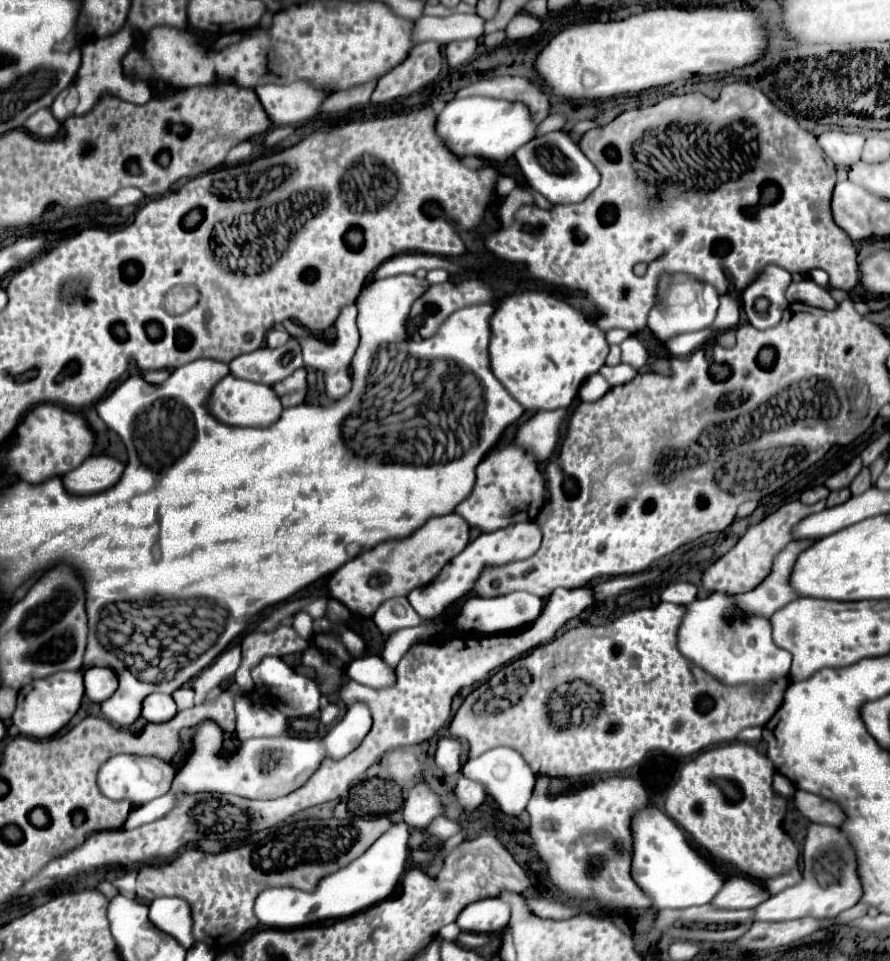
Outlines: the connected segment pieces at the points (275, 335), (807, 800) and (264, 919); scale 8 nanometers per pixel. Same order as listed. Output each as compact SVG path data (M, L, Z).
M270 330L268 336L266 336L266 346L268 348L282 346L284 342L286 342L286 332L282 332L282 330Z
M796 790L794 794L796 800L796 808L810 820L816 824L828 824L828 826L840 826L846 820L844 810L840 808L840 804L820 798L816 794L804 792L804 790Z
M400 822L394 824L390 830L386 830L360 858L356 858L352 864L346 868L340 868L340 872L334 872L320 880L314 892L300 892L296 888L268 888L264 890L254 904L254 914L260 920L264 928L280 928L280 930L290 930L290 928L300 928L300 926L310 926L316 922L326 922L326 920L340 920L354 916L380 900L386 900L392 890L396 888L404 864L408 858L408 824Z

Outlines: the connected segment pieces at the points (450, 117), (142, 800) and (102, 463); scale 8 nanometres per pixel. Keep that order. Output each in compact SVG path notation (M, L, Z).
M472 96L454 98L452 102L448 102L448 106L438 114L436 132L446 142L446 146L458 156L480 156L492 162L502 162L514 156L514 152L522 144L536 138L538 122L532 120L528 106L522 102Z
M120 754L107 760L100 768L97 783L104 796L112 800L124 800L128 798L134 806L144 806L146 802L162 796L168 792L172 780L174 780L174 768L158 758L150 756L128 756Z
M90 456L76 470L68 472L62 482L74 496L90 496L112 488L124 472L124 464L110 456Z

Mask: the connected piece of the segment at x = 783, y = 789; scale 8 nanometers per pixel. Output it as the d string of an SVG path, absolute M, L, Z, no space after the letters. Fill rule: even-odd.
M776 774L774 776L774 790L778 792L778 794L782 794L782 796L792 796L794 794L794 786L792 786L792 782L788 780L788 778L784 778L784 776L780 776L780 774Z

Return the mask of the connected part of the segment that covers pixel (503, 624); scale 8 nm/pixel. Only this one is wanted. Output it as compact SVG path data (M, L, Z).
M510 592L510 594L494 596L494 598L472 596L462 604L460 612L450 620L452 624L460 624L460 630L498 634L498 632L512 632L512 630L532 624L540 616L540 610L542 610L542 600L530 592Z

